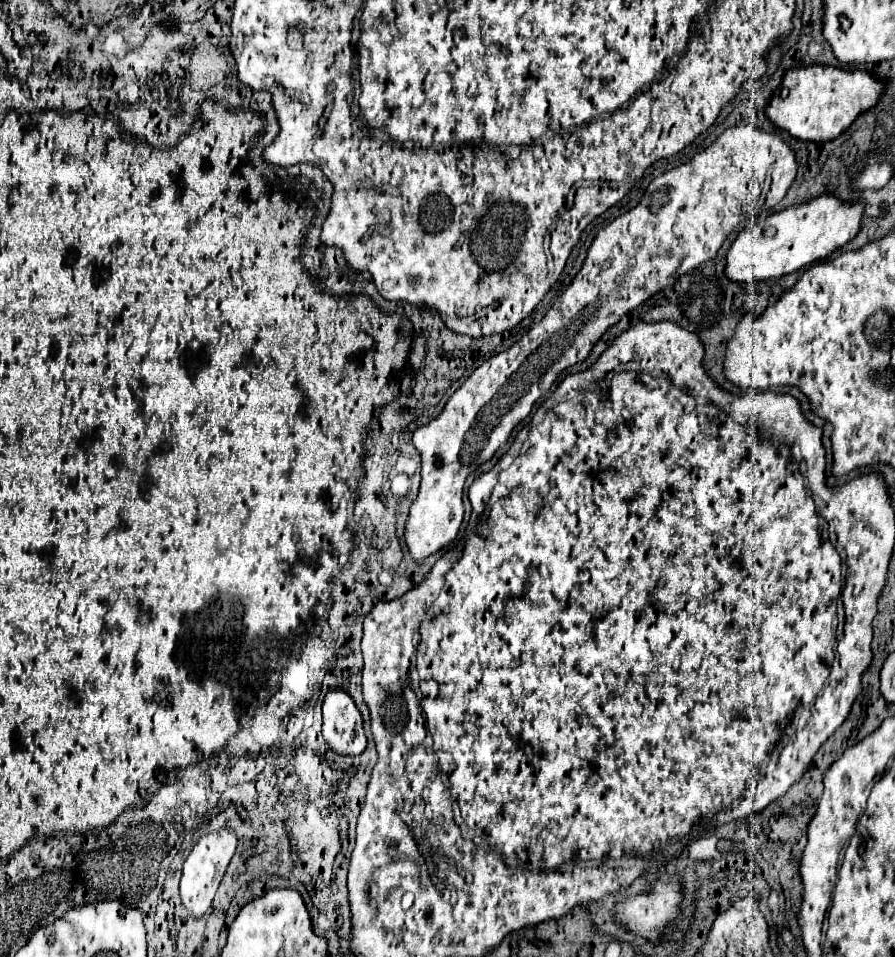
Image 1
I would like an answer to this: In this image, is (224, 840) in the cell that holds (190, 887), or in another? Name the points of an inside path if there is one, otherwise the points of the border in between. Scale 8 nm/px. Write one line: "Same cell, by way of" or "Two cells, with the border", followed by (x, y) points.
Same cell, by way of (206, 866)

